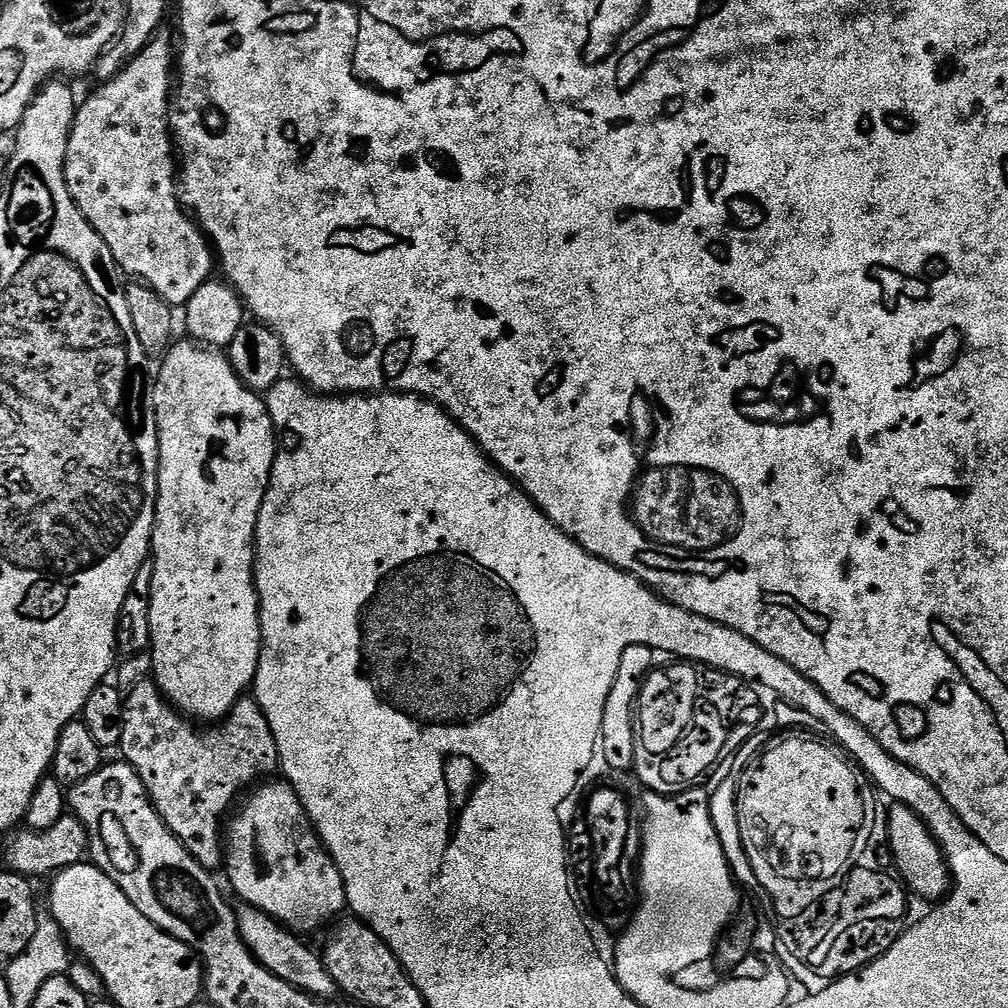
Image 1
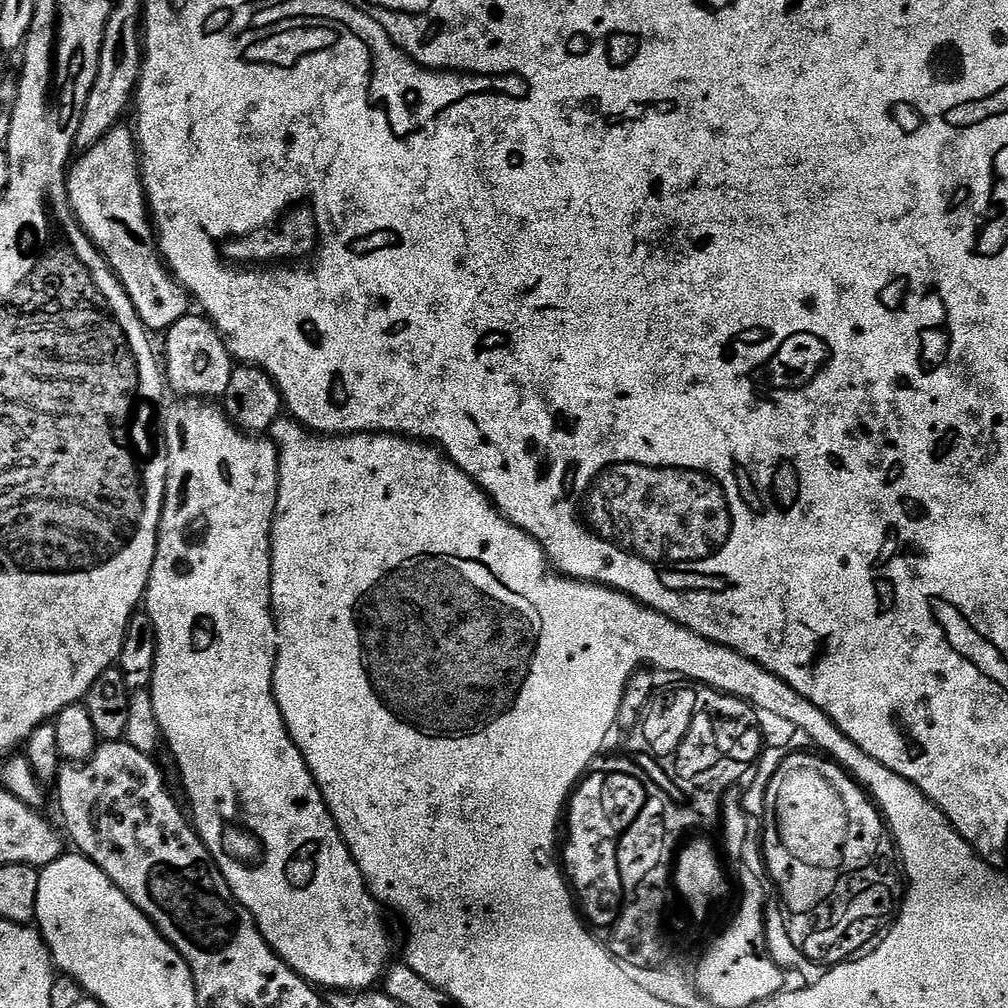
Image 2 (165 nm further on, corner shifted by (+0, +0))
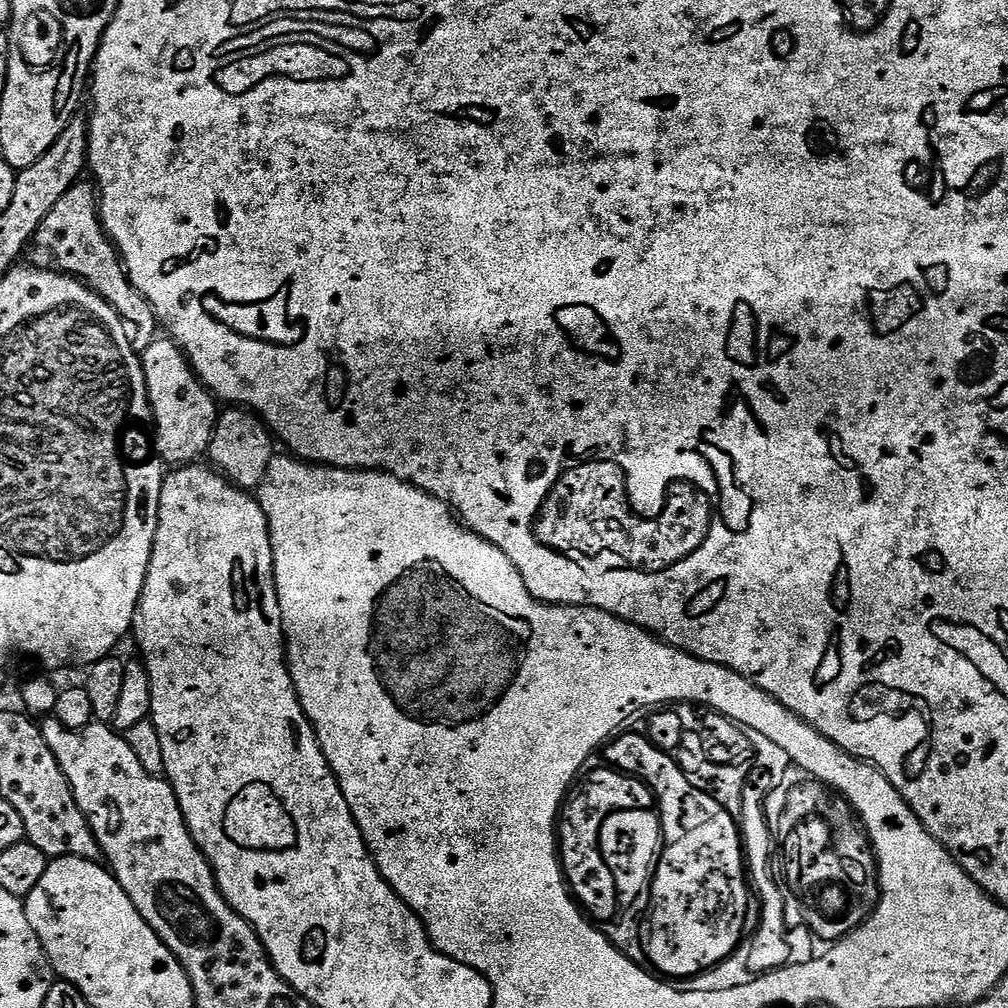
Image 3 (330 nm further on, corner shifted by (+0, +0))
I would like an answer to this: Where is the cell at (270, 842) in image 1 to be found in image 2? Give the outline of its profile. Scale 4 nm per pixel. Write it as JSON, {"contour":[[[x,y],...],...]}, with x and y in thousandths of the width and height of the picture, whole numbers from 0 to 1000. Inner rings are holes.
{"contour":[[[183,395],[175,401],[171,406],[164,408],[161,413],[161,424],[163,427],[163,438],[167,443],[167,473],[165,474],[165,486],[163,487],[163,505],[159,511],[159,529],[155,532],[155,553],[153,554],[153,562],[151,568],[147,574],[147,586],[145,588],[145,606],[151,620],[155,626],[155,656],[153,657],[153,669],[151,670],[151,678],[149,686],[151,695],[153,696],[153,712],[157,712],[157,720],[159,721],[159,729],[162,737],[171,745],[171,750],[175,753],[175,758],[179,761],[179,770],[183,773],[183,786],[187,789],[186,801],[188,803],[188,813],[192,818],[194,826],[198,828],[198,833],[206,841],[206,846],[210,848],[210,853],[218,866],[222,869],[222,873],[228,879],[228,883],[232,887],[232,891],[246,904],[252,911],[252,915],[256,919],[256,923],[262,929],[262,934],[272,941],[278,951],[283,952],[297,968],[306,973],[307,976],[317,982],[328,982],[331,984],[363,984],[372,981],[374,977],[380,973],[382,964],[385,963],[390,955],[389,949],[389,925],[385,922],[385,917],[381,914],[382,902],[369,890],[369,886],[365,884],[365,877],[361,874],[359,863],[355,863],[355,859],[351,855],[351,851],[347,847],[347,843],[343,839],[343,835],[339,831],[339,827],[335,823],[335,819],[331,815],[331,812],[327,808],[327,804],[323,800],[323,796],[319,792],[319,788],[315,784],[315,780],[312,776],[312,772],[308,768],[308,764],[304,760],[304,756],[300,752],[300,748],[296,744],[296,740],[292,740],[292,736],[288,732],[288,728],[284,724],[284,716],[280,712],[280,704],[276,700],[276,696],[272,692],[272,685],[270,684],[270,674],[272,673],[272,661],[274,660],[274,614],[270,612],[270,518],[274,514],[274,487],[278,481],[278,449],[274,447],[274,441],[269,436],[263,435],[258,431],[247,431],[238,428],[233,424],[229,417],[222,412],[217,404],[214,405],[213,400],[203,399],[198,395]]]}

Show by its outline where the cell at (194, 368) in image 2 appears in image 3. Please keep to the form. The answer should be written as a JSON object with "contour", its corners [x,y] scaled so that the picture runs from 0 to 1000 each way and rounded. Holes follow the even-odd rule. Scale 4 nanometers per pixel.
{"contour":[[[170,335],[152,337],[150,343],[141,350],[141,360],[147,394],[151,400],[156,450],[167,462],[186,462],[197,457],[210,441],[216,416],[215,394],[202,384],[184,353],[182,344]]]}

